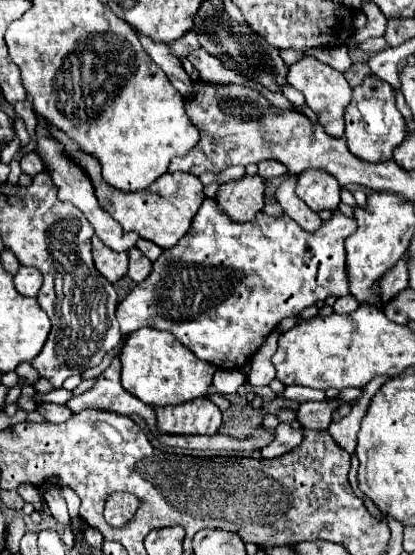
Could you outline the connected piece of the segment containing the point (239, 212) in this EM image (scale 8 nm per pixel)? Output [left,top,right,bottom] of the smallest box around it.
[217,175,265,221]

